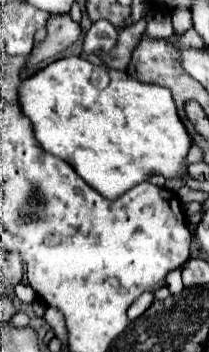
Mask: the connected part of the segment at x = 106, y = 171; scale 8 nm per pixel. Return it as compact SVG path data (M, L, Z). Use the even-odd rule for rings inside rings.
M68 56L22 80L18 94L22 112L32 120L40 146L66 160L102 196L116 200L152 174L162 174L166 180L178 176L186 186L190 186L190 178L186 176L186 154L192 146L192 138L178 116L170 90L164 86L142 84L126 72L96 66L78 56Z

